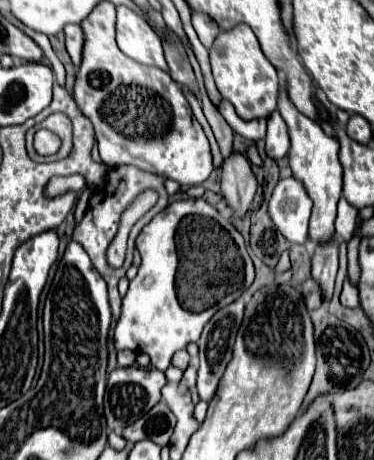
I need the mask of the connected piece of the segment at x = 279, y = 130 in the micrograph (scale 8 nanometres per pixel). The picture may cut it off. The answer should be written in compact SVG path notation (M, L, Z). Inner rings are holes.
M279 110L271 112L271 116L267 118L267 136L265 136L265 150L273 160L279 160L287 154L289 150L289 134L287 134L287 124L281 118Z

